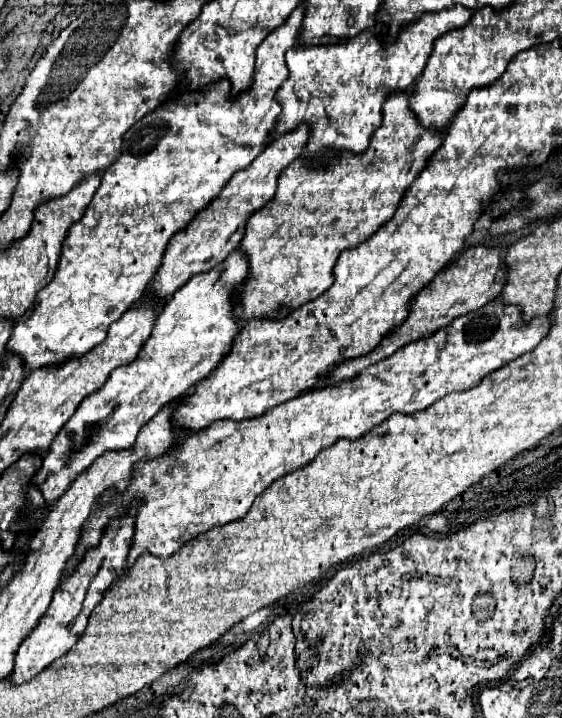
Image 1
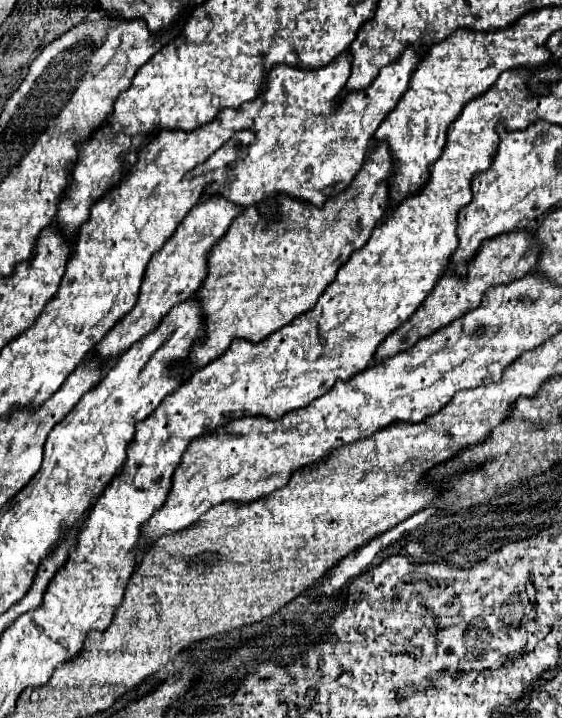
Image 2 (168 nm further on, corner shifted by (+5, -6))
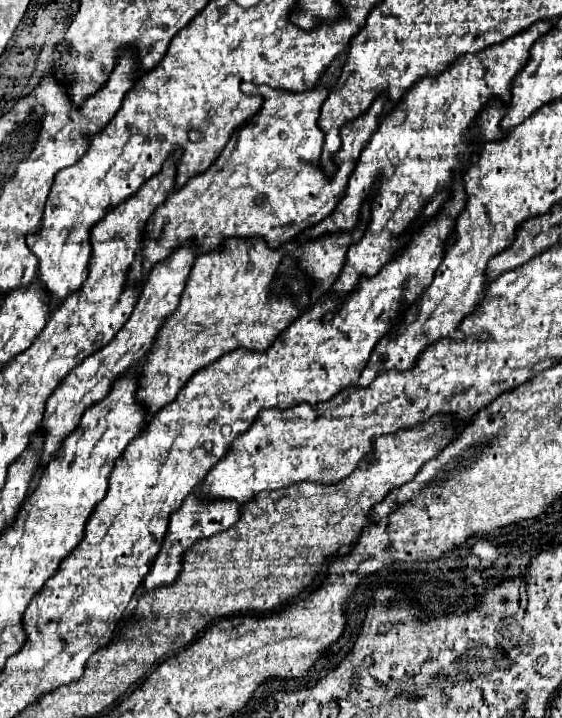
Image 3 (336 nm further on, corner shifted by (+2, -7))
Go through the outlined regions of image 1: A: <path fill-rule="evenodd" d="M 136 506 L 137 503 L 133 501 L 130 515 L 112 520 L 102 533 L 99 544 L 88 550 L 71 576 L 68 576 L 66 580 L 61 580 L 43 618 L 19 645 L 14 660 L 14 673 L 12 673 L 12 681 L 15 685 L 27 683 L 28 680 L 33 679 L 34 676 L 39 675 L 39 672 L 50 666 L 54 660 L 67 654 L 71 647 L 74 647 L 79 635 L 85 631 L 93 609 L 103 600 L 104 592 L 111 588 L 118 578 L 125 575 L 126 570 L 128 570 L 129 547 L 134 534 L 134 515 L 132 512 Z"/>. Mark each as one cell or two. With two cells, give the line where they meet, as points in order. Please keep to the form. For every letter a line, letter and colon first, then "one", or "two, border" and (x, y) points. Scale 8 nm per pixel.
A: one

